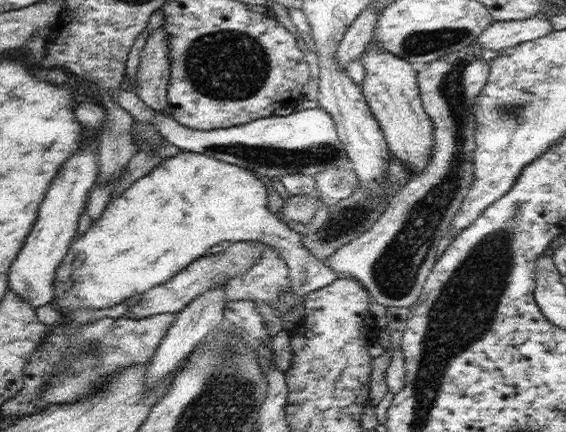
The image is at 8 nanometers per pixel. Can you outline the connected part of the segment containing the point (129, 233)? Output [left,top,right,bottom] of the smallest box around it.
[54,150,337,329]

